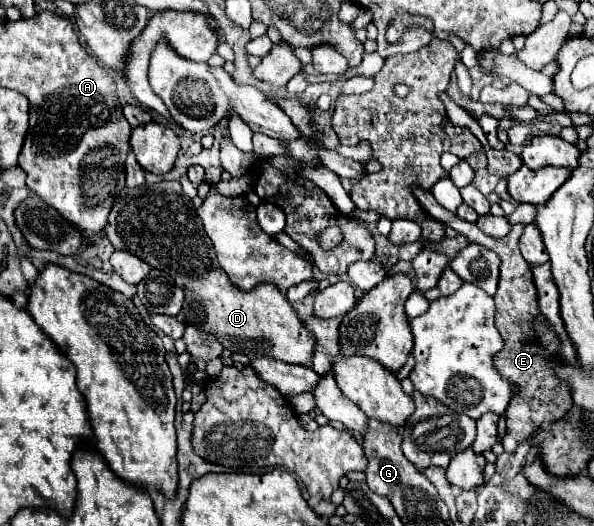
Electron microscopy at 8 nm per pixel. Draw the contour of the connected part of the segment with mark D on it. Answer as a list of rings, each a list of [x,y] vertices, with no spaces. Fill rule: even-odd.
[[[158,181],[154,187],[126,187],[126,197],[116,197],[114,201],[104,235],[110,239],[114,249],[128,251],[164,273],[168,269],[174,283],[184,289],[184,321],[208,335],[214,335],[224,349],[242,353],[250,359],[272,357],[302,365],[312,359],[316,347],[314,337],[306,331],[296,311],[276,285],[262,283],[250,291],[240,291],[222,273],[194,203],[184,195],[178,181]]]

